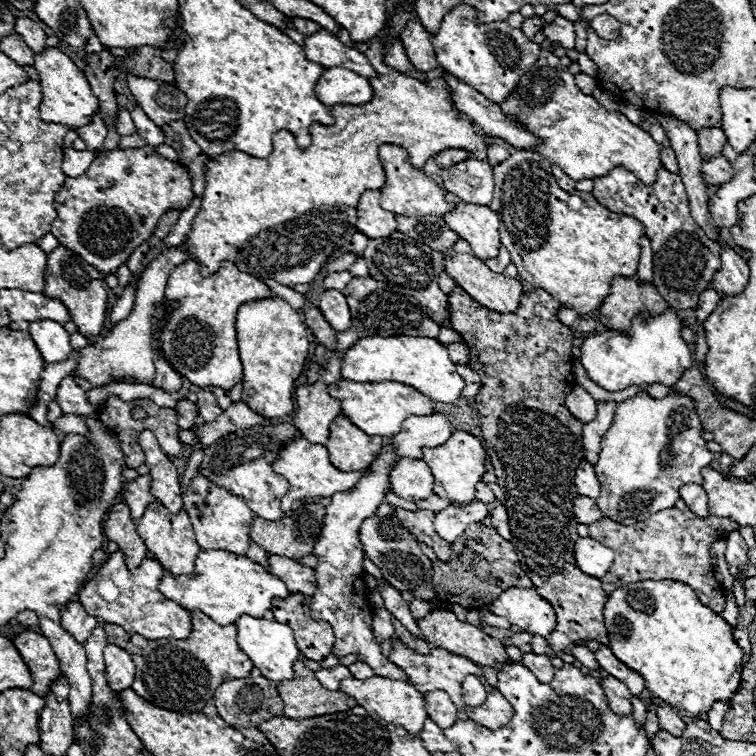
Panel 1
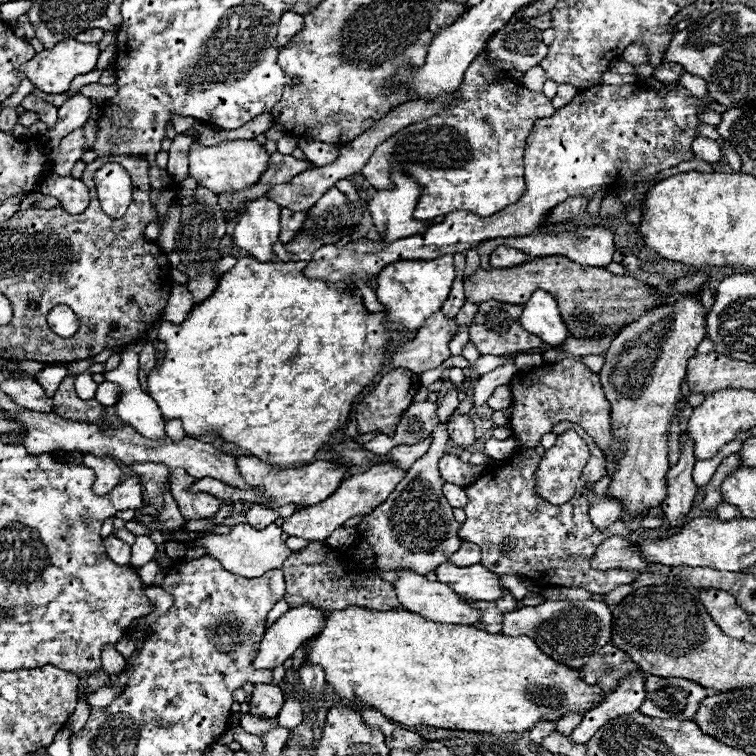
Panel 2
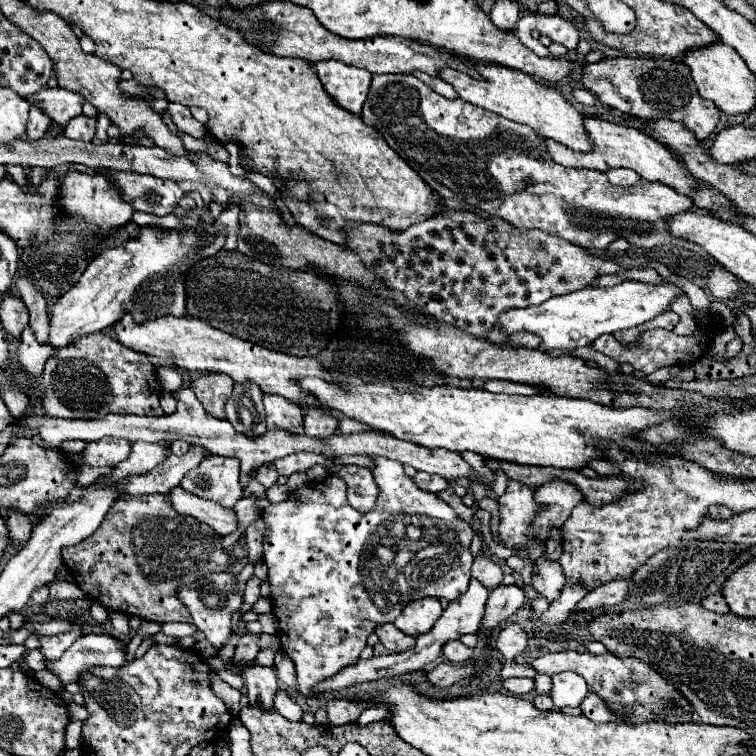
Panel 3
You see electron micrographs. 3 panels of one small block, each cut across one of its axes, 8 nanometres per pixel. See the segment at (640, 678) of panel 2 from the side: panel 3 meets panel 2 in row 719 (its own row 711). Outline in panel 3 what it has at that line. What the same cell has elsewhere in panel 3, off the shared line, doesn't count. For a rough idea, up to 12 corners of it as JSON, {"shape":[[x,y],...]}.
{"shape":[[594,692],[582,700],[580,708],[594,722],[614,722],[618,714]]}

